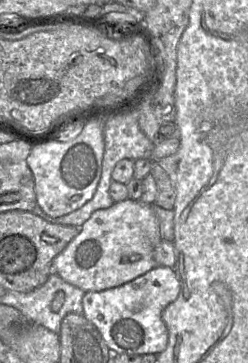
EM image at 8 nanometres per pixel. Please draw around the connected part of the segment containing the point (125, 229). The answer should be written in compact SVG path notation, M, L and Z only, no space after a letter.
M130 198L94 211L80 232L53 259L53 272L83 291L103 291L125 284L155 266L153 252L162 240L152 205Z

